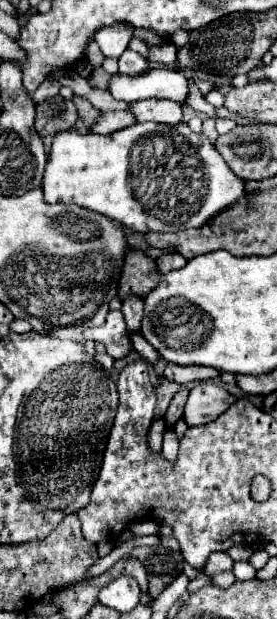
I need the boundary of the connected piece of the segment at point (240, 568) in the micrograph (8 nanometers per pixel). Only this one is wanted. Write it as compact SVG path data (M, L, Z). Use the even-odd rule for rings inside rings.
M234 562L232 574L236 576L236 580L252 580L252 578L256 578L256 570L248 562Z

